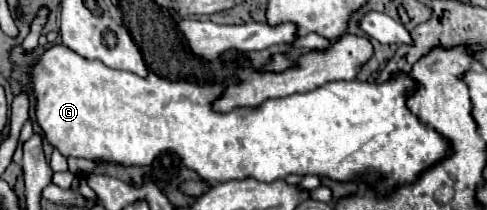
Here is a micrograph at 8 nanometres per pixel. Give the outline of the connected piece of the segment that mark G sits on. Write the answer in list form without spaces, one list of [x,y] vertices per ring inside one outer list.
[[[52,44],[48,46],[34,62],[28,64],[28,78],[30,78],[30,90],[34,92],[36,98],[36,106],[34,106],[34,118],[42,130],[44,142],[48,142],[52,148],[56,148],[64,158],[86,158],[86,160],[108,160],[112,164],[122,164],[122,166],[150,166],[156,158],[160,158],[164,152],[170,152],[172,156],[176,156],[186,168],[192,168],[200,174],[200,178],[210,180],[210,182],[228,182],[228,180],[242,180],[242,178],[254,178],[260,182],[274,182],[276,178],[286,178],[288,174],[316,174],[316,176],[328,176],[332,180],[352,180],[358,178],[362,182],[370,182],[376,184],[376,188],[386,194],[388,190],[392,190],[394,186],[402,186],[404,182],[414,182],[416,174],[424,172],[428,166],[440,162],[440,158],[444,158],[444,154],[448,154],[448,144],[444,142],[444,138],[440,138],[440,134],[436,134],[432,128],[424,126],[422,122],[418,122],[418,118],[406,108],[404,98],[408,96],[408,92],[414,90],[414,82],[410,76],[400,76],[394,78],[386,84],[368,84],[368,82],[358,82],[358,80],[350,80],[350,82],[328,82],[316,90],[310,90],[306,94],[292,94],[292,96],[284,96],[284,98],[272,98],[262,102],[258,108],[236,108],[232,112],[226,114],[218,114],[210,108],[212,100],[220,96],[220,92],[224,90],[226,84],[218,84],[218,86],[202,86],[196,82],[170,82],[164,80],[160,76],[156,76],[154,72],[148,74],[148,78],[140,78],[132,72],[124,72],[124,70],[114,70],[104,66],[102,62],[96,60],[84,60],[80,58],[76,52],[68,50],[62,44]]]

